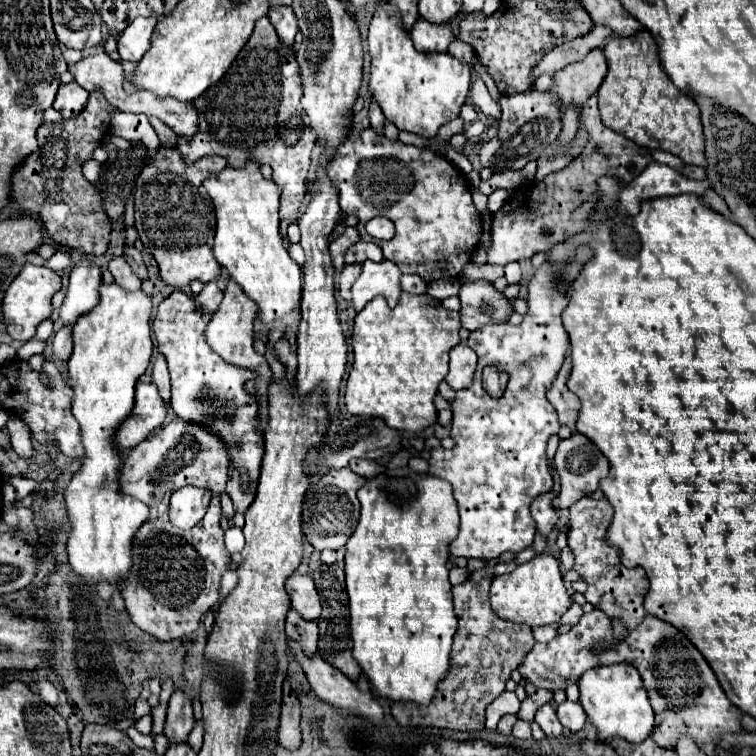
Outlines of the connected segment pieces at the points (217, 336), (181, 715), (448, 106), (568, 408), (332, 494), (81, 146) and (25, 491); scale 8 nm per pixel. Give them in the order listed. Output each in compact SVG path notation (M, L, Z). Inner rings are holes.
M229 280L227 288L225 288L225 298L223 298L219 310L213 314L213 318L207 326L207 342L225 362L237 364L241 368L249 368L257 374L257 378L249 380L245 384L245 388L257 396L257 400L259 400L259 424L261 424L261 428L265 428L265 422L267 422L267 388L269 388L269 380L271 380L271 370L269 370L267 360L253 350L255 316L257 316L257 304L241 290L241 286L237 282Z
M173 692L169 700L165 730L163 730L169 744L183 744L189 732L193 730L193 726L195 726L195 718L193 718L191 702L185 698L183 692Z
M381 2L377 6L367 42L371 52L369 92L391 124L399 130L433 138L443 124L459 116L471 88L469 64L459 62L447 52L425 54L415 50L409 32L401 26L401 12L389 2Z
M571 356L565 358L563 362L563 368L559 370L547 398L549 402L553 404L553 408L557 410L559 414L559 422L563 426L569 426L571 430L575 430L575 422L577 422L577 412L581 408L581 402L577 396L571 394L571 390L567 388L567 378L571 374Z
M349 468L325 472L305 494L303 502L303 534L315 550L339 550L347 544L359 522L357 490L365 484L365 478L353 474Z
M91 94L85 110L71 120L61 120L59 124L43 124L39 132L39 150L31 154L13 174L13 206L39 218L51 236L51 240L65 248L77 248L87 256L103 256L109 244L111 220L107 218L101 194L83 176L83 162L93 158L93 150L101 146L107 136L111 114L117 112L101 94ZM83 214L83 224L81 224Z
M2 473L2 477L5 482L10 483L16 489L16 501L20 501L22 498L35 491L36 481L33 479L11 476L6 473Z

